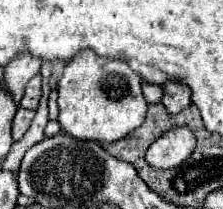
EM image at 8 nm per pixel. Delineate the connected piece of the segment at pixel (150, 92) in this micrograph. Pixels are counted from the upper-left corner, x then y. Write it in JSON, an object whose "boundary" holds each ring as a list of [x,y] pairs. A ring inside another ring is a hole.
{"boundary":[[[143,81],[143,95],[149,103],[157,103],[161,101],[161,95],[163,95],[163,87],[157,85],[157,83],[147,83]]]}

